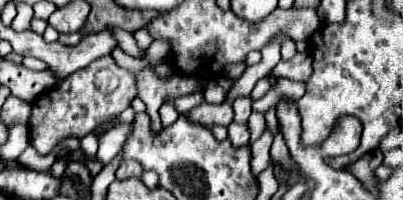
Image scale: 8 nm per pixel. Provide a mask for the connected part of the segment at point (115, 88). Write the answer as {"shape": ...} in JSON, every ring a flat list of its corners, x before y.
{"shape":[[102,56,90,66,76,70,58,86,46,90,30,106,28,130,32,146,41,155,48,154,57,143,66,138,84,138,106,118,120,114,136,98,136,82,132,72,120,68,112,56]]}

